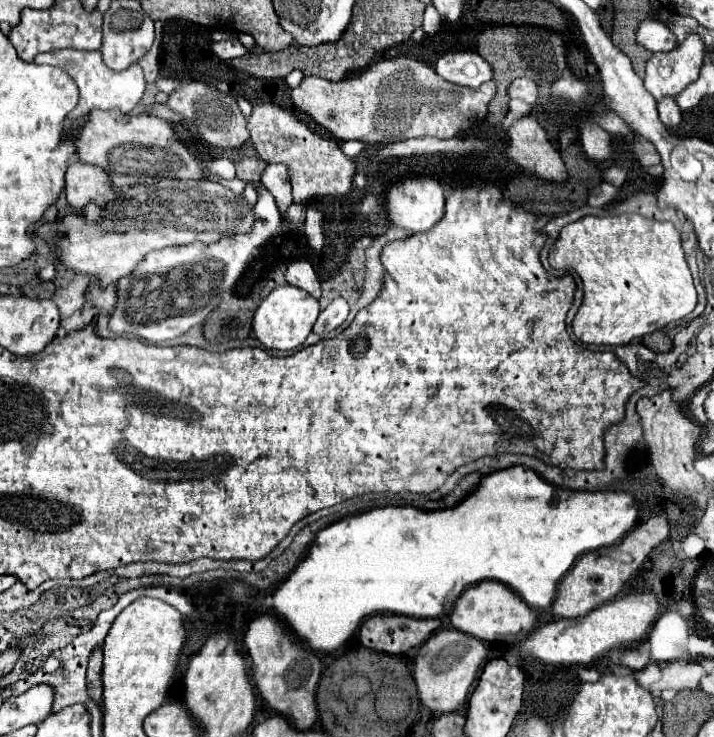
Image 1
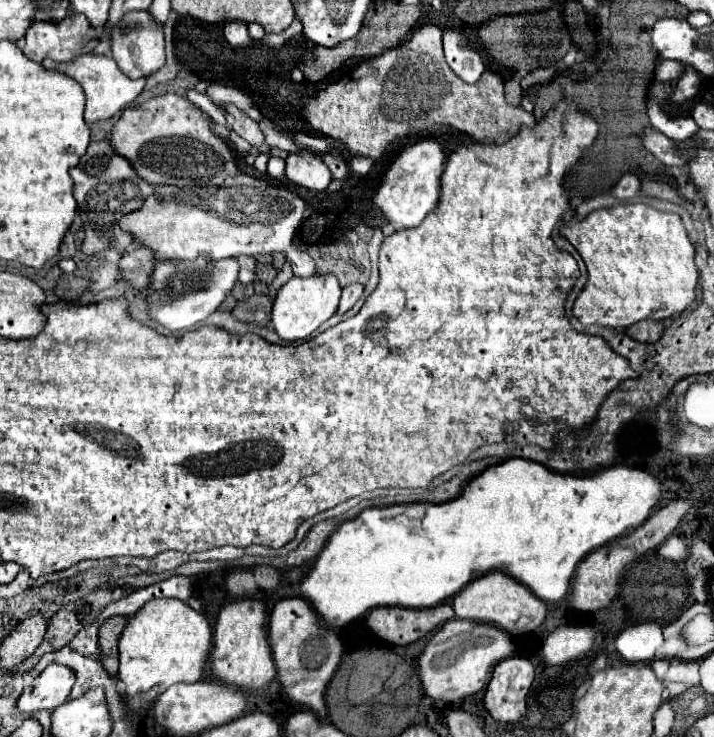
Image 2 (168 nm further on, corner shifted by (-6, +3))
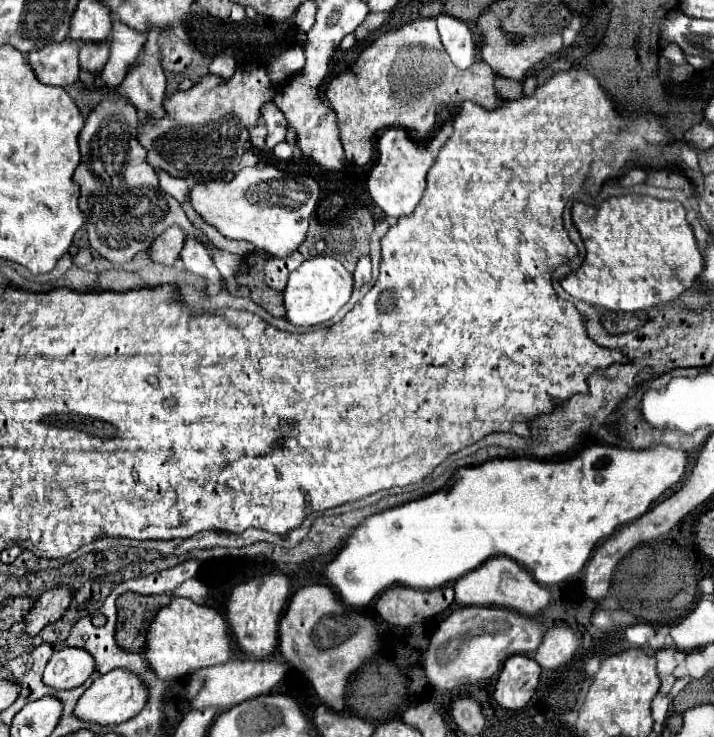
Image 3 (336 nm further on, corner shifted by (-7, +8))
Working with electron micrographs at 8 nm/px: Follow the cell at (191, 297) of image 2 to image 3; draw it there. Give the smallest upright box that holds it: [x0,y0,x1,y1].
[180,238,222,298]

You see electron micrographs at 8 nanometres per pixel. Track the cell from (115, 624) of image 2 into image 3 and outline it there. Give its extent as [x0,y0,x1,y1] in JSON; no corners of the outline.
[116,594,170,652]

